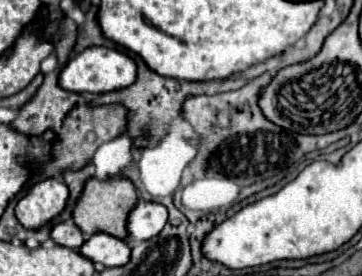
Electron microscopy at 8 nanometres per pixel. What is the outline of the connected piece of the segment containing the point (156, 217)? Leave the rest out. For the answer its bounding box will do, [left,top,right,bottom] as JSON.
[126,200,168,242]

